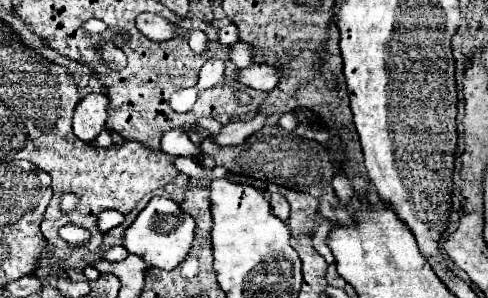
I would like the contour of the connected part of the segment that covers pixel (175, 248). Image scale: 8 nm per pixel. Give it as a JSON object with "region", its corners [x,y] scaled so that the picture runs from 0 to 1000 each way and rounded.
{"region":[[[320,658],[283,718],[283,732],[258,765],[250,819],[266,852],[287,859],[299,879],[299,893],[348,909],[361,899],[389,846],[398,805],[398,758],[402,752],[393,745],[393,732],[377,718],[357,671]]]}

